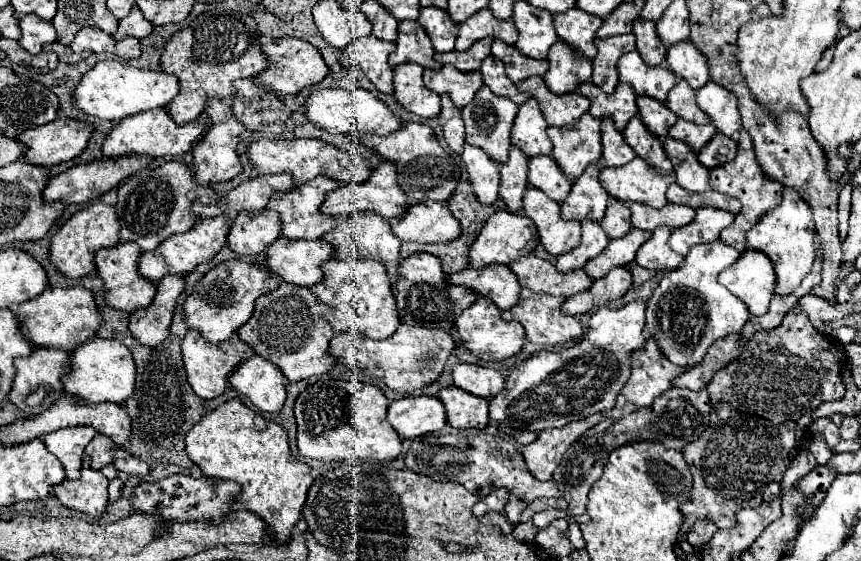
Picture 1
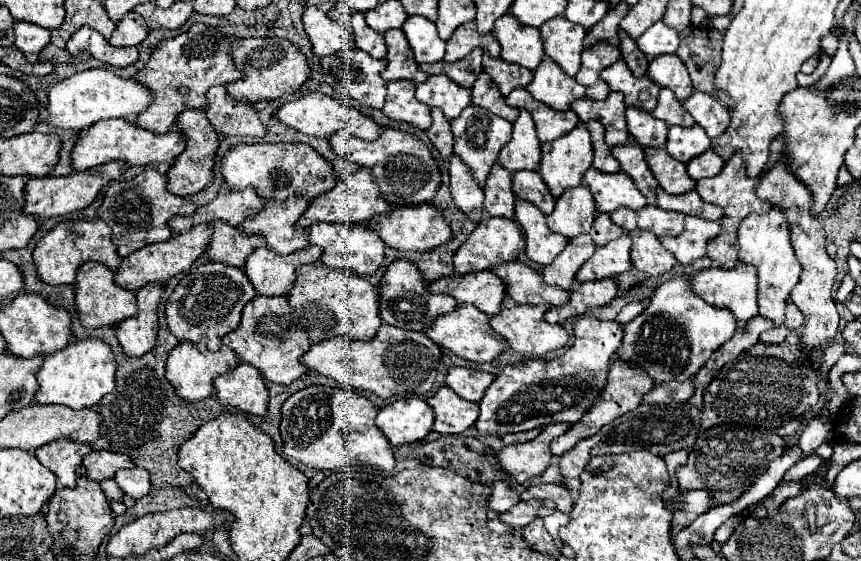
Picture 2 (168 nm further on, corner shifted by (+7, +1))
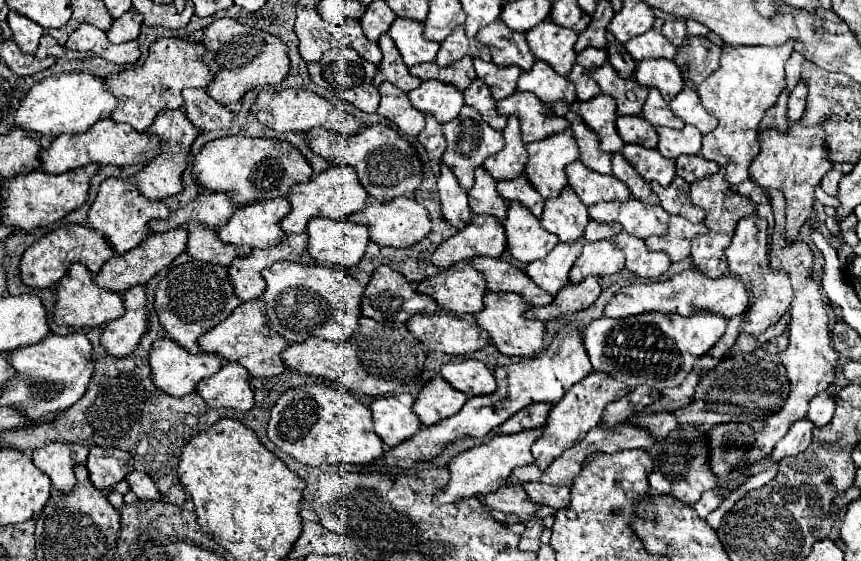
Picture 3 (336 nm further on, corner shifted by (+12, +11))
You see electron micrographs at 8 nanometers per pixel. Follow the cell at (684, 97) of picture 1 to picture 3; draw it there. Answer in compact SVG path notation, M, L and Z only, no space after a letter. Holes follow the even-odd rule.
M650 88L650 94L646 98L646 104L642 108L642 116L652 124L652 126L668 126L668 128L684 128L682 118L674 116L668 102L662 100L662 94L658 88Z

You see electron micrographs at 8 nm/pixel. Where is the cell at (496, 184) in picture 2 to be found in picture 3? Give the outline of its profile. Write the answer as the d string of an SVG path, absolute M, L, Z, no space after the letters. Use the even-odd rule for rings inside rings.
M484 166L476 168L476 182L474 186L468 190L468 198L470 198L470 208L474 214L492 214L496 216L500 222L504 222L506 218L506 200L498 194L496 188L496 180L490 176L490 172Z

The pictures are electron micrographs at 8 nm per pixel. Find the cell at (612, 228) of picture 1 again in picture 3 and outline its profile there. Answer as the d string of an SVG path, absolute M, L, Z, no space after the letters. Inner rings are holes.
M590 220L588 226L586 226L586 232L584 232L584 238L586 242L596 242L596 240L612 240L616 234L618 234L618 224L604 224L604 222L596 222L596 220Z

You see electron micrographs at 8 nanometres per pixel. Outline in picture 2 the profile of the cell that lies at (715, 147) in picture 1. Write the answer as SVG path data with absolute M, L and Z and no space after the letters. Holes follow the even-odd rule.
M709 148L707 152L703 152L703 156L697 156L695 160L691 160L687 164L687 172L691 176L691 180L701 180L707 176L717 176L723 168L723 160L713 152L713 148Z

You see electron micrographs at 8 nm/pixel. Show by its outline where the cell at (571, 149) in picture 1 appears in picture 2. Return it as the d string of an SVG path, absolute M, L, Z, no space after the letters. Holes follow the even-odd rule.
M579 124L559 140L541 144L539 174L547 184L551 196L559 198L567 188L581 184L583 174L591 166L591 160L593 146L589 132L583 124Z

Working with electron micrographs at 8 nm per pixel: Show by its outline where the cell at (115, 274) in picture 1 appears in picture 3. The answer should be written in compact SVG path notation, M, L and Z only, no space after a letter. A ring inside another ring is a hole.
M74 262L66 276L58 282L56 286L56 314L54 314L54 320L62 326L78 326L78 328L84 328L84 326L104 326L106 322L114 320L114 318L120 318L124 314L124 302L122 302L122 296L118 292L110 292L110 290L104 290L100 288L94 280L92 280L92 272L80 264L80 262Z

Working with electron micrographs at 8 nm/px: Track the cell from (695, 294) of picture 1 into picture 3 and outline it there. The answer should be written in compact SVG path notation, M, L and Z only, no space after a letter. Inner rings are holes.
M692 310L690 316L670 316L662 312L646 312L628 318L598 318L584 330L586 352L594 370L606 370L614 374L626 386L636 388L640 384L666 390L680 386L694 360L706 354L726 332L726 318L708 310Z

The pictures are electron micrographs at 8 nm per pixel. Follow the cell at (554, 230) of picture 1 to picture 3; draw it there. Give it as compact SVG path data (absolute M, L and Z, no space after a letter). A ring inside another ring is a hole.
M510 202L504 222L508 236L508 250L520 262L542 260L556 244L558 238L542 230L538 218L520 202Z

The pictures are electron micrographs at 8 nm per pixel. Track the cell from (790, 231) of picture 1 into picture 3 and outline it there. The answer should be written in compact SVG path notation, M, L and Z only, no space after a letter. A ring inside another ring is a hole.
M758 214L742 218L736 224L732 244L726 248L726 258L728 258L730 274L736 274L738 278L742 278L742 282L750 294L750 306L744 314L744 320L746 320L744 332L758 336L770 324L776 324L782 318L782 314L790 308L790 302L794 298L790 274L770 266L770 260L768 260L768 220L760 218Z

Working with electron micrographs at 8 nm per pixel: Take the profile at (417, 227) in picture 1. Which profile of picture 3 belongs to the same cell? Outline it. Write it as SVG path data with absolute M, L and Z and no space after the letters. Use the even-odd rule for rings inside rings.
M370 196L366 208L362 212L354 212L348 220L368 226L372 242L376 242L380 246L394 246L394 248L414 246L416 242L426 238L428 232L432 230L428 210L420 202L416 202L414 198L406 198L406 196L396 196L390 202L378 202Z

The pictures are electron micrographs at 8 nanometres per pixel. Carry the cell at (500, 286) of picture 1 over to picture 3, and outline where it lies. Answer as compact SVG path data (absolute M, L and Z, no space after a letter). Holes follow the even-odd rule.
M458 262L458 264L450 266L448 270L440 270L436 276L418 282L416 290L422 292L422 294L434 296L434 300L440 304L440 308L450 310L450 312L454 312L458 316L476 314L476 312L480 312L484 308L482 298L486 294L486 278L470 262Z

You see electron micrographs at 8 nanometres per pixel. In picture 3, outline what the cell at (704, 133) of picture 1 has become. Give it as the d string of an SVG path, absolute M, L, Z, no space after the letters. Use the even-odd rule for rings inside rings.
M684 126L682 130L658 128L658 152L666 158L678 158L682 154L698 154L702 144L702 134L694 126Z

